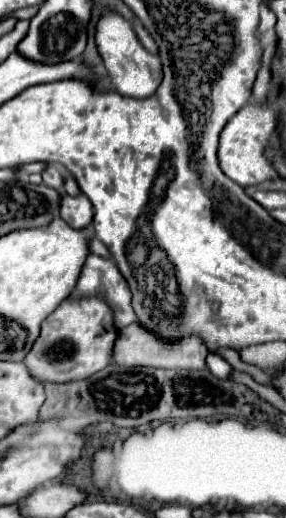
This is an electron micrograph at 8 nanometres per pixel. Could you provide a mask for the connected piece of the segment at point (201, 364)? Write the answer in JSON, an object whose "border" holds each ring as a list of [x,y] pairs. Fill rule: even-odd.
{"border":[[[133,323],[123,329],[119,329],[119,339],[115,339],[115,351],[113,351],[113,363],[119,367],[163,367],[163,369],[207,369],[205,363],[207,347],[201,339],[189,337],[175,343],[165,343],[163,339],[157,339],[155,335],[141,329],[141,325]]]}

